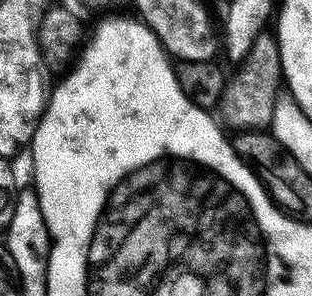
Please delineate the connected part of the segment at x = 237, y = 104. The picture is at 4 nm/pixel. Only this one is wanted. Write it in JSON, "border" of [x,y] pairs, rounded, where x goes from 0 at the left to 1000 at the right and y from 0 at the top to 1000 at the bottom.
{"border":[[[853,98],[830,125],[817,125],[817,152],[804,152],[804,179],[763,240],[772,243],[753,267],[737,264],[724,277],[721,311],[708,331],[702,375],[705,385],[721,385],[718,412],[734,412],[747,436],[859,432],[881,382],[881,341],[907,294],[894,152],[872,101]]]}

